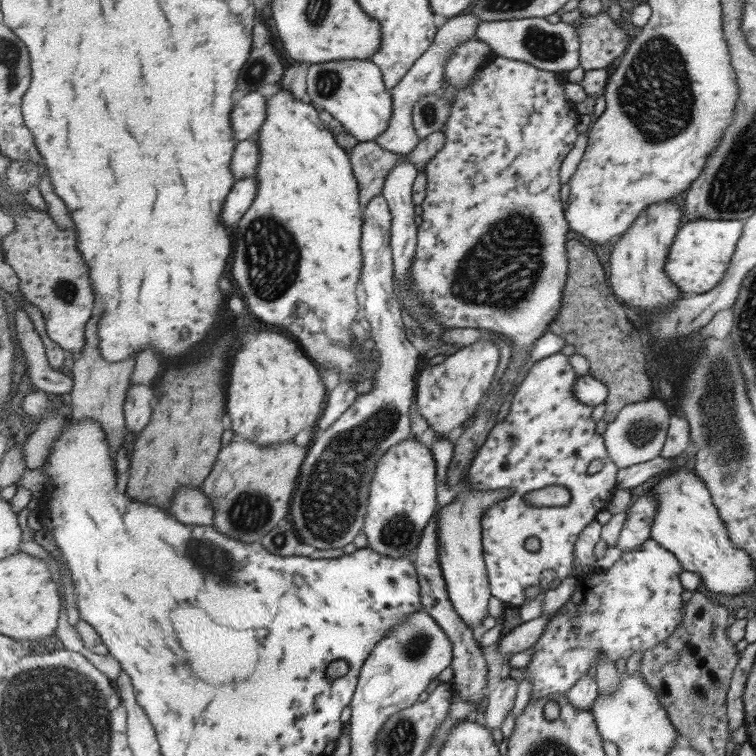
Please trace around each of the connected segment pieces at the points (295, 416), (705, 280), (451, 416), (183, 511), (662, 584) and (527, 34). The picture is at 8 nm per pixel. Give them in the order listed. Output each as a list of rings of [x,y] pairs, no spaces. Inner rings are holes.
[[[262,330],[249,342],[241,345],[233,357],[229,369],[229,415],[235,436],[251,438],[249,441],[259,445],[277,445],[285,441],[293,441],[305,429],[317,428],[317,418],[323,412],[321,402],[327,396],[323,374],[315,366],[311,357],[300,343],[279,334]]]
[[[693,220],[685,221],[677,233],[676,242],[665,264],[669,277],[681,287],[686,296],[701,295],[713,290],[727,274],[740,244],[744,223],[742,220]]]
[[[478,340],[474,344],[467,345],[464,348],[459,348],[456,353],[449,355],[442,363],[435,363],[435,365],[427,364],[420,369],[420,374],[417,376],[416,382],[416,405],[417,410],[423,416],[436,436],[449,436],[455,428],[467,428],[469,418],[474,418],[480,410],[479,402],[483,402],[485,392],[489,390],[489,386],[495,380],[495,370],[499,368],[499,348],[492,341]]]
[[[181,486],[173,496],[171,514],[181,522],[190,525],[215,524],[215,509],[211,499],[201,487]]]
[[[653,538],[637,547],[637,550],[623,554],[609,569],[589,570],[588,575],[585,574],[577,583],[576,595],[571,595],[557,611],[545,634],[533,646],[536,652],[533,663],[523,671],[524,677],[533,679],[531,701],[541,697],[553,699],[557,693],[569,694],[571,687],[575,686],[589,667],[593,663],[595,665],[602,656],[608,656],[613,661],[621,657],[626,659],[634,652],[644,654],[647,649],[669,638],[684,616],[684,602],[680,596],[685,592],[680,575],[683,573],[677,555]]]
[[[521,18],[521,20],[483,21],[477,28],[478,38],[487,42],[497,55],[533,63],[543,70],[567,73],[580,66],[581,38],[572,24],[551,24],[545,18]]]

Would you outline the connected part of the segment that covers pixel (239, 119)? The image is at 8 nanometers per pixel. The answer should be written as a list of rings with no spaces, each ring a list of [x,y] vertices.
[[[252,92],[236,103],[232,122],[238,142],[252,139],[268,120],[267,98],[261,92]]]

